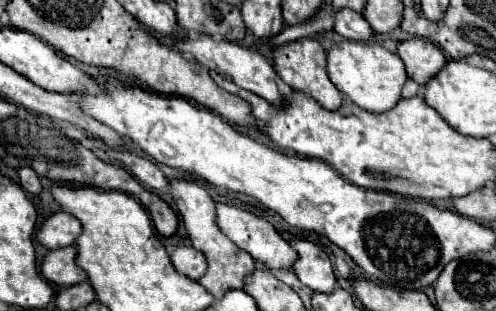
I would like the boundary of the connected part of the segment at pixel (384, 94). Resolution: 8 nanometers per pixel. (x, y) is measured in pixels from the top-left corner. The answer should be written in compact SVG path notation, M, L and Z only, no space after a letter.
M353 41L335 43L327 55L327 71L335 87L345 97L349 97L355 105L371 113L391 111L399 103L401 89L407 81L403 61L395 53L381 47L379 43L353 43Z

